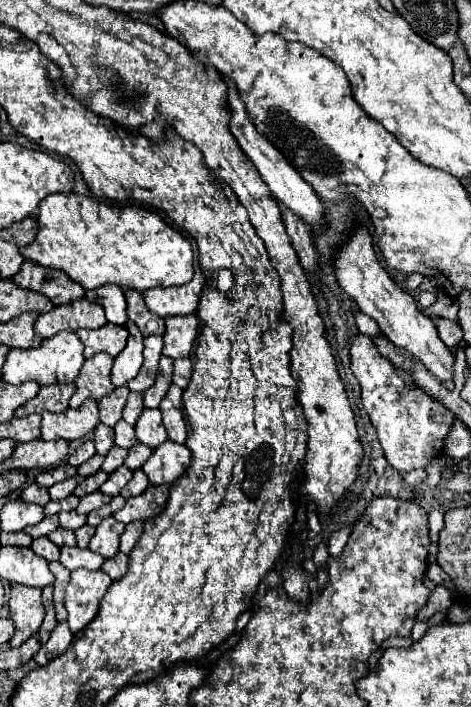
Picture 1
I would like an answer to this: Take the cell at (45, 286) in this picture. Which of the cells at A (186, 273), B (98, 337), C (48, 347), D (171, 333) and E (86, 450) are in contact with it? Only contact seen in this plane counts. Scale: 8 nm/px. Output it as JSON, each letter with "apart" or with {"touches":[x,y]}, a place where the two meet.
{"A":{"touches":[58,270]},"B":"apart","C":"apart","D":"apart","E":"apart"}

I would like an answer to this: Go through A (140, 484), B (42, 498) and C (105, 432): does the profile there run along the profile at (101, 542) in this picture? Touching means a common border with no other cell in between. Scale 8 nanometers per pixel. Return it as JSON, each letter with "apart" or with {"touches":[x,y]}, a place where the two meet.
{"A":"apart","B":"apart","C":"apart"}

